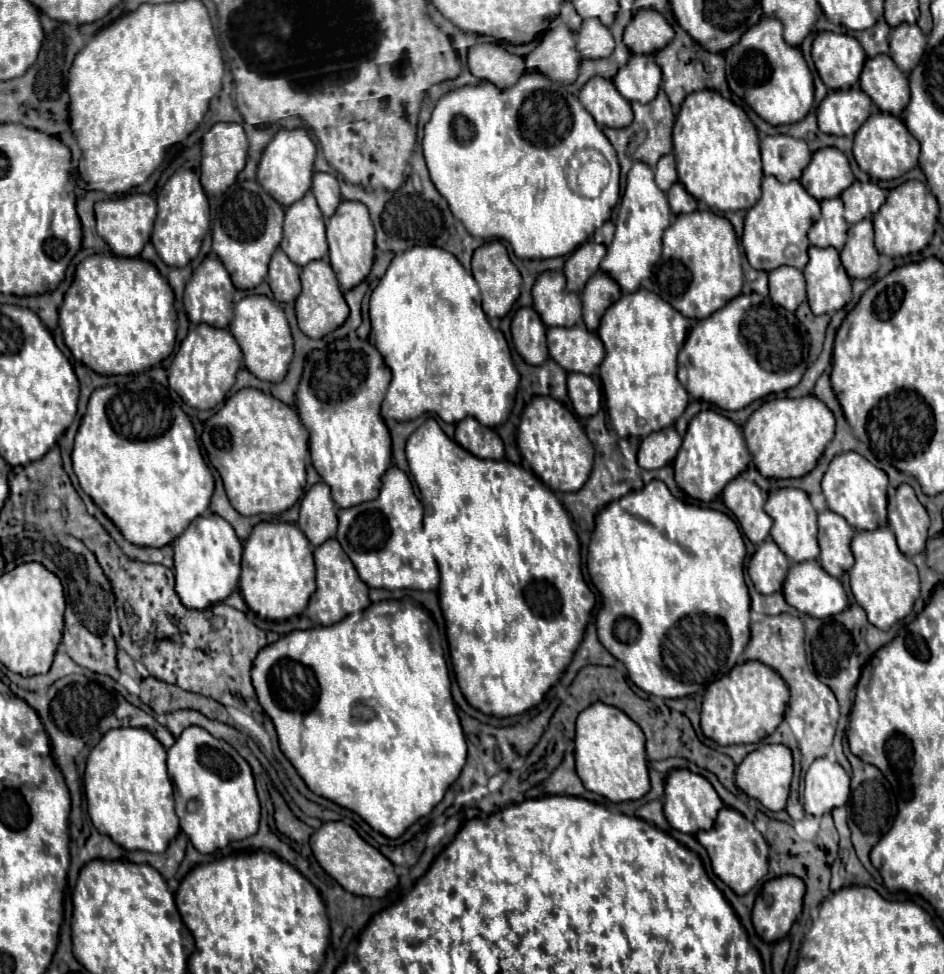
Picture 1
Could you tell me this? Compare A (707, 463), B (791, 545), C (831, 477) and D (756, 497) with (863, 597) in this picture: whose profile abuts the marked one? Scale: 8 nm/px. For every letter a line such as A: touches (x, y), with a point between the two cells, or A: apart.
A: apart
B: apart
C: touches (871, 529)
D: apart

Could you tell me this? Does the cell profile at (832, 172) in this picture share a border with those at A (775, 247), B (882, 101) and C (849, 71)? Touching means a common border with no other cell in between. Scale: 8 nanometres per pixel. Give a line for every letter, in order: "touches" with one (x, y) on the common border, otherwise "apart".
A: touches (808, 191)
B: apart
C: apart

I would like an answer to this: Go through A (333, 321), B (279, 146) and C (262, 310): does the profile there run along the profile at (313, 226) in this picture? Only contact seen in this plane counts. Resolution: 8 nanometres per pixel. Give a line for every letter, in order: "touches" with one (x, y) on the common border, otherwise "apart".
A: touches (313, 259)
B: touches (298, 199)
C: apart

